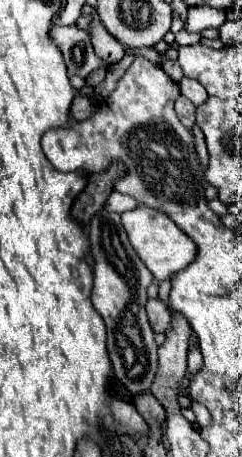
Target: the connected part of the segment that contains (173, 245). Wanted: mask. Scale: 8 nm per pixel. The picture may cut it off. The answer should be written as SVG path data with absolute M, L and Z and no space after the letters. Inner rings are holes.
M139 205L133 211L123 213L121 219L123 219L125 231L129 235L129 241L131 241L133 249L137 251L137 255L141 257L141 261L147 265L147 269L153 273L153 277L157 281L171 279L177 271L185 269L195 259L197 245L163 211Z

